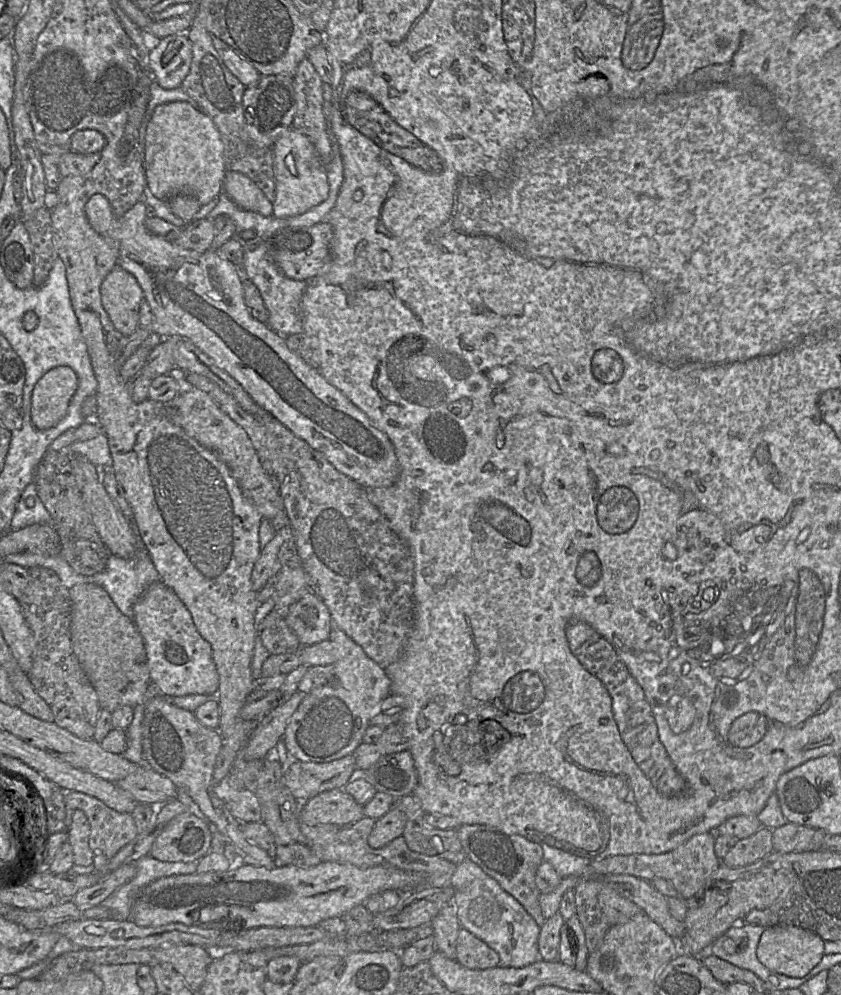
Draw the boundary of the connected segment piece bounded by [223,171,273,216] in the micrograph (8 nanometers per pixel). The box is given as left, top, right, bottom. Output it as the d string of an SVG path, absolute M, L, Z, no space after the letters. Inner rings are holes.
M227 171L223 190L244 210L257 212L263 216L270 216L273 213L273 203L249 177L241 172Z

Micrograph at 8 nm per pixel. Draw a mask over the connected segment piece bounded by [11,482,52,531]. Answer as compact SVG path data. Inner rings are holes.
M31 482L23 491L11 521L12 531L32 524L52 525L50 513L38 497L36 483Z

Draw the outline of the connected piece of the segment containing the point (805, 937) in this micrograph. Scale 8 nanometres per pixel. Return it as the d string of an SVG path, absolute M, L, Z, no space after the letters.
M772 926L764 930L757 958L768 969L793 978L807 975L824 956L824 940L814 932L795 926Z

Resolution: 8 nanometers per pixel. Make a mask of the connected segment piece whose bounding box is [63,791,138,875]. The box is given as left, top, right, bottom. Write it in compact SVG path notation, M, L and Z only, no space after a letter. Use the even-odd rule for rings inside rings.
M63 791L64 792L64 802L66 807L70 807L73 810L82 810L90 825L90 836L89 836L89 847L93 853L93 865L95 867L95 872L98 874L108 874L110 872L105 872L106 865L108 862L130 841L132 841L138 834L134 819L129 813L120 813L105 805L99 799L92 797L90 795L84 794L77 791Z

